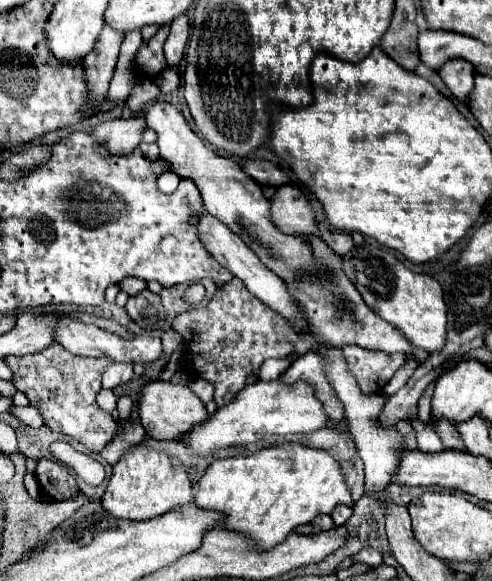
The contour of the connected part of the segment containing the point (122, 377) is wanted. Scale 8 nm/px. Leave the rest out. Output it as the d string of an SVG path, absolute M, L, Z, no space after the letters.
M111 363L111 367L107 367L103 371L103 387L113 389L121 383L127 383L131 377L133 377L133 365L129 365L129 363Z

